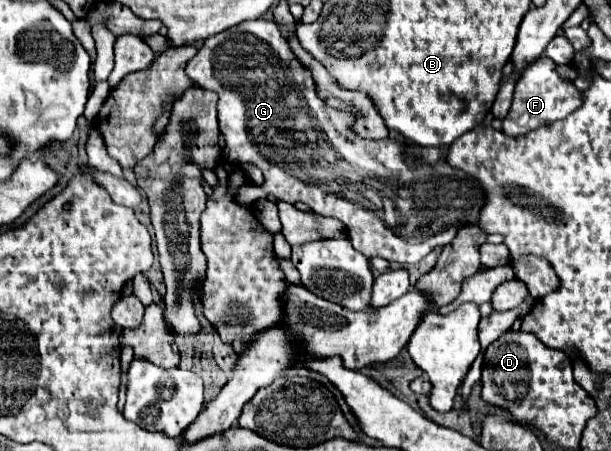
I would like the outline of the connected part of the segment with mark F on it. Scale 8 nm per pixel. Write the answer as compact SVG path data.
M541 56L525 68L521 80L517 82L511 110L503 120L503 132L505 136L525 136L537 126L549 126L549 122L565 118L569 112L577 110L577 106L581 106L581 90L557 74L557 64L551 58Z

